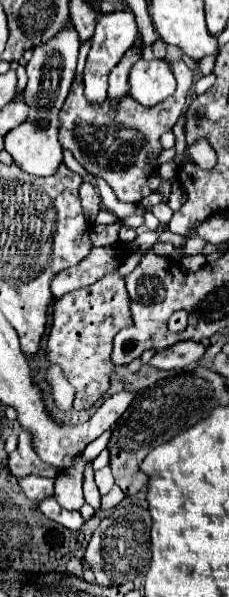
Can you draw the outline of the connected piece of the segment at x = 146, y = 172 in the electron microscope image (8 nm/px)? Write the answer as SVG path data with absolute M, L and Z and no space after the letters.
M88 39L80 47L76 79L64 101L64 109L60 109L60 145L64 149L70 149L74 153L76 161L80 165L84 165L92 175L102 177L114 189L118 201L138 203L142 197L148 197L150 193L154 193L160 185L158 169L148 165L146 157L150 153L162 151L158 139L162 133L170 131L174 127L174 123L178 121L178 117L182 115L184 103L186 103L186 93L190 91L190 87L194 83L194 75L188 67L186 69L180 67L184 63L178 63L182 59L176 53L170 53L168 59L174 65L174 75L178 81L176 93L170 99L166 99L154 107L144 107L144 105L132 101L132 97L122 97L122 103L118 105L118 113L114 115L114 111L110 111L110 109L94 109L92 103L88 103L84 97L82 69L84 69L90 45L92 45L92 41Z

